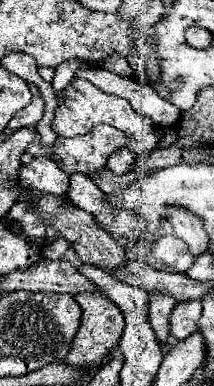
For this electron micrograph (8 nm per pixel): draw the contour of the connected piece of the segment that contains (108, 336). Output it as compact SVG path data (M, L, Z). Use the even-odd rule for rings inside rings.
M99 288L93 292L85 292L85 294L75 294L77 304L83 310L81 316L81 328L73 340L73 348L69 352L69 356L65 358L65 364L73 366L73 368L83 368L83 366L93 366L93 364L101 364L101 360L105 360L105 356L111 352L113 346L119 344L121 332L125 328L125 320L123 320L123 312L117 308L117 304L103 294Z

